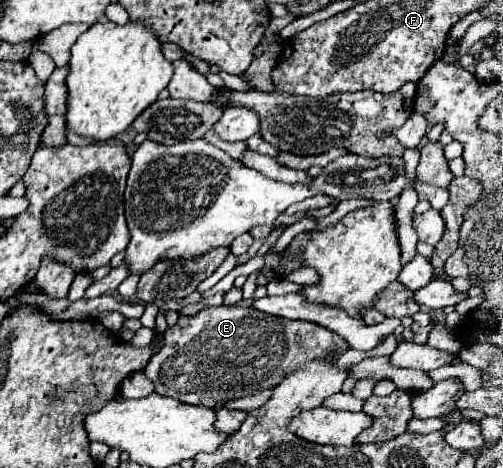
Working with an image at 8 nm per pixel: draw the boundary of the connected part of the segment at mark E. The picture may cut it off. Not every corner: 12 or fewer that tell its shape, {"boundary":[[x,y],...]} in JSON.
{"boundary":[[219,305],[181,317],[143,373],[189,405],[273,389],[349,345]]}

